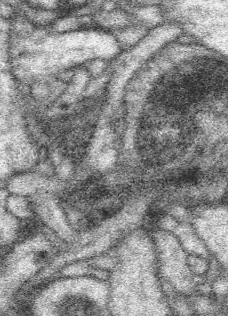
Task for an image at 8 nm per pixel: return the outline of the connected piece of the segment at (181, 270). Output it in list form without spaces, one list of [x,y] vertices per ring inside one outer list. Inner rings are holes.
[[[157,226],[149,230],[158,249],[157,273],[162,281],[171,283],[179,295],[187,295],[196,289],[193,271],[187,262],[188,254],[175,234]]]

